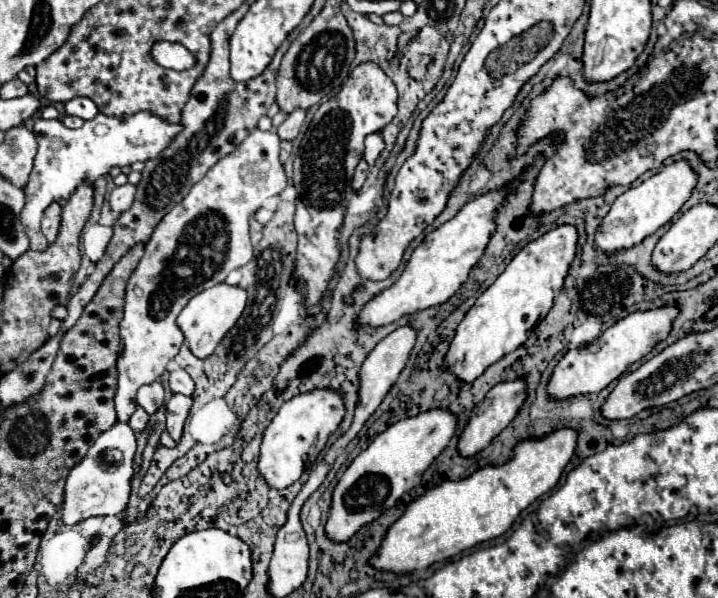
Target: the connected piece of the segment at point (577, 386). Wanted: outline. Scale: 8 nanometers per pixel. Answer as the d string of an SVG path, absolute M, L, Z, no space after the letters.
M672 303L648 311L634 311L628 317L616 321L610 329L604 331L604 335L600 335L590 345L568 351L552 373L552 379L548 383L550 395L556 399L566 399L572 395L588 395L602 391L608 383L618 379L632 363L646 357L656 347L656 343L668 337L678 313L680 307Z

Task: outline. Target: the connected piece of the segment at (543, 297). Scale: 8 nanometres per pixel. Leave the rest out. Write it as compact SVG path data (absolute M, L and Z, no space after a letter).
M570 223L556 227L522 247L508 263L504 273L476 299L474 307L458 325L456 337L444 359L446 369L470 383L478 379L486 367L520 347L528 339L530 331L552 309L554 297L562 289L576 257L576 247L578 231Z

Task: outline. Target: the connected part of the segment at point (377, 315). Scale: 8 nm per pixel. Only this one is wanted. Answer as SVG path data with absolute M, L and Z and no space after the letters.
M516 177L506 185L502 185L500 189L492 189L478 195L476 199L468 201L450 221L442 223L438 229L428 233L424 241L414 249L404 273L396 279L396 283L390 289L382 291L370 303L366 303L366 307L358 315L358 321L370 327L380 327L380 325L394 323L404 315L422 311L426 307L434 307L450 299L460 289L460 285L468 279L470 269L484 255L488 241L496 231L496 223L494 223L496 213L502 207L504 199L516 193L518 183L520 179Z

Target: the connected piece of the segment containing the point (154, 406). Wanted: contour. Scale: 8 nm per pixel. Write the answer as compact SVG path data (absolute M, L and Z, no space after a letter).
M154 381L154 383L148 383L148 385L142 385L138 389L138 405L148 413L148 415L154 415L158 411L158 407L164 403L164 387L160 381Z

